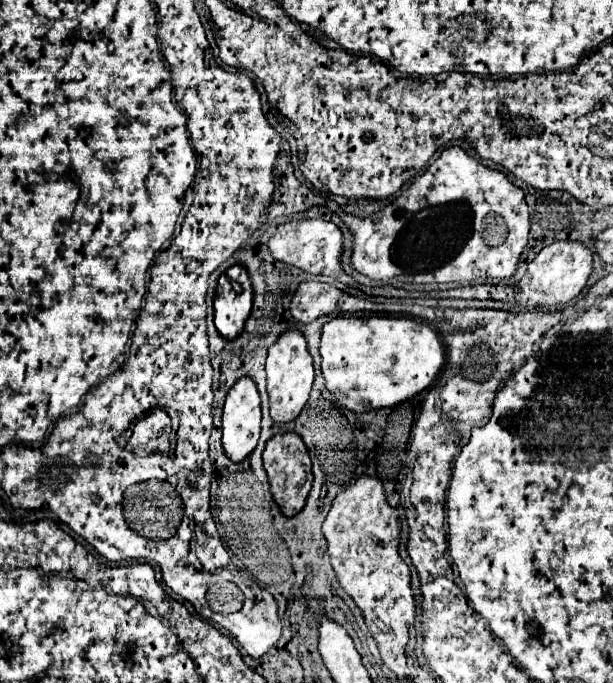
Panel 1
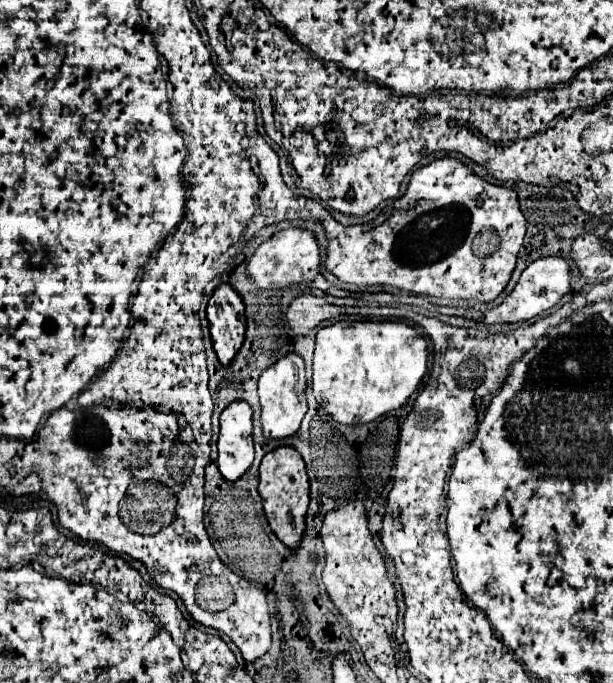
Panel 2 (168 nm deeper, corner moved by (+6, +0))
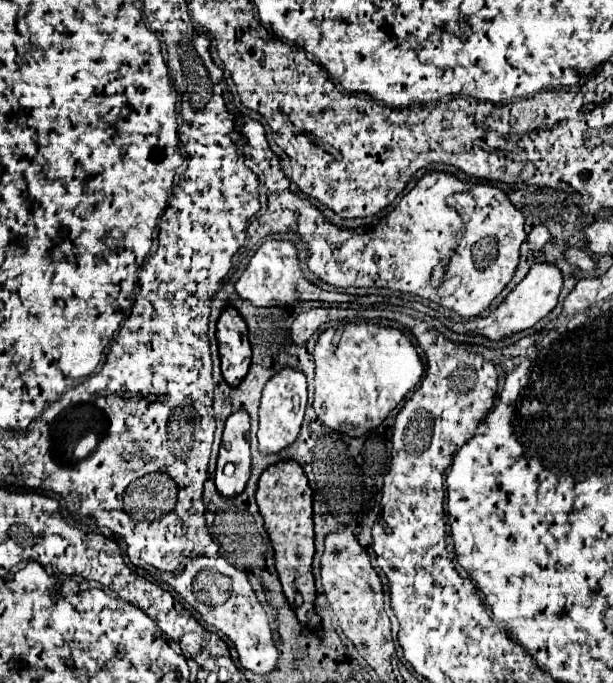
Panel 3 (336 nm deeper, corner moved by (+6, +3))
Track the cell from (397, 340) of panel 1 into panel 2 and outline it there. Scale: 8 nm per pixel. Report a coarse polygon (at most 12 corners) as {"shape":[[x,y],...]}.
{"shape":[[392,321],[316,335],[312,389],[342,425],[400,409],[428,343]]}

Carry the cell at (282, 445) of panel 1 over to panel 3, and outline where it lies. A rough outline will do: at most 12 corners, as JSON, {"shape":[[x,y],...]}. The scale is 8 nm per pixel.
{"shape":[[294,460],[270,464],[256,502],[302,626],[312,610],[312,490]]}

